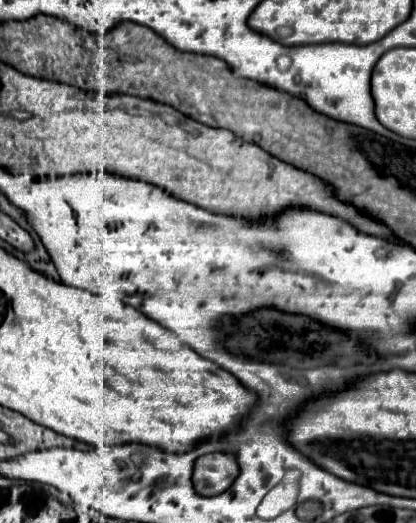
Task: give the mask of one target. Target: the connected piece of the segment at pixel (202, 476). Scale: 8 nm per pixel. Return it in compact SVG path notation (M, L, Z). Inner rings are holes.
M207 454L197 458L197 474L193 472L193 486L199 494L217 496L225 492L239 476L239 464L233 454ZM197 476L197 484L195 484Z

